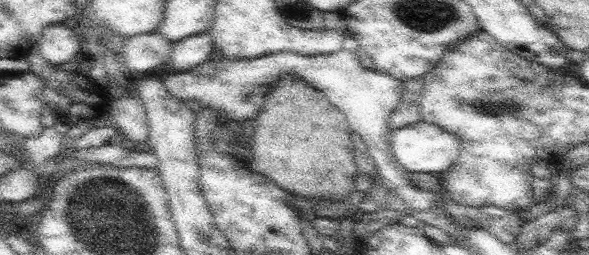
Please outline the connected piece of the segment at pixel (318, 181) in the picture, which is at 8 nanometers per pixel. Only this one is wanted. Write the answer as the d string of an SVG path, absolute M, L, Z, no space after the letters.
M287 74L279 78L273 90L265 96L257 114L253 132L253 156L247 160L249 170L269 178L275 186L303 200L349 200L353 180L359 176L351 128L345 114L335 108L323 92L313 90L301 78Z

